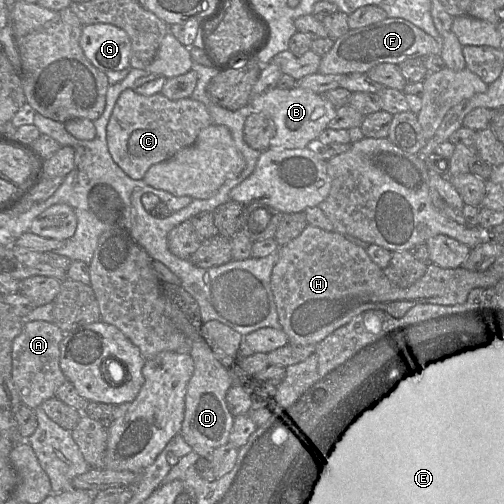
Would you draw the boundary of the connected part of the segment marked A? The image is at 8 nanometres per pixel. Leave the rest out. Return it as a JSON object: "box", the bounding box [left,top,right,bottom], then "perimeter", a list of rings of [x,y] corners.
{"box":[11,322,67,409],"perimeter":[[[25,322],[12,343],[11,375],[21,403],[31,409],[55,396],[57,389],[67,380],[60,368],[60,343],[64,333],[53,322]]]}

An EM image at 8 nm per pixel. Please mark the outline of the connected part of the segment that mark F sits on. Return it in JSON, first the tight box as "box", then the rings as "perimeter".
{"box":[318,18,441,74],"perimeter":[[[386,18],[380,22],[358,29],[349,29],[347,33],[334,40],[332,48],[321,57],[318,73],[366,74],[371,68],[390,63],[399,65],[406,59],[425,58],[440,55],[441,44],[422,29],[401,18]]]}

